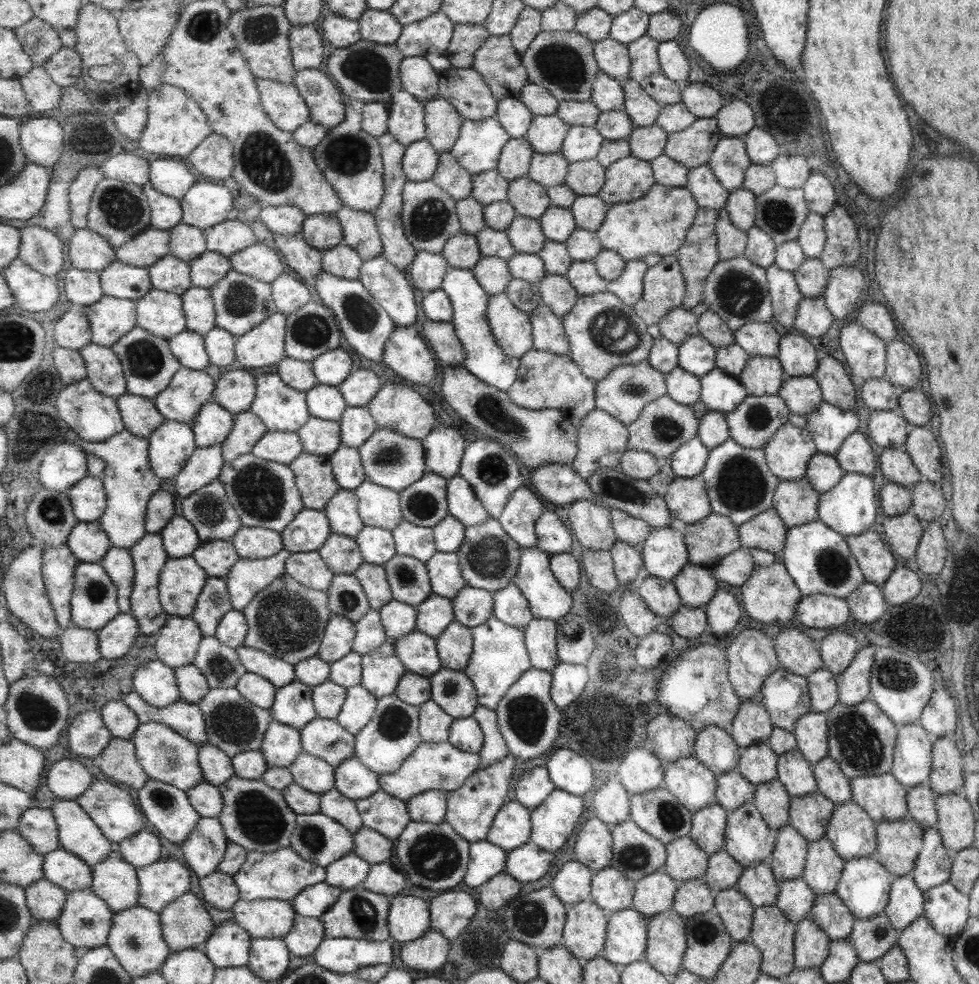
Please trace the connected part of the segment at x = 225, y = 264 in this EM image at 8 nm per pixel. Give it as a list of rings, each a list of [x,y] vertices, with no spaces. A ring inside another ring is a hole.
[[[209,250],[192,260],[190,265],[193,285],[205,289],[210,289],[223,280],[232,269],[232,261],[228,255]]]

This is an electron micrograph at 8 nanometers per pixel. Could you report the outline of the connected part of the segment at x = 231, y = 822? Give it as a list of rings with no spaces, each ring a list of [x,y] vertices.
[[[233,775],[220,786],[224,795],[224,809],[219,816],[228,840],[249,851],[275,852],[292,846],[292,832],[298,823],[298,814],[288,805],[281,790],[274,789],[264,779],[241,778]]]

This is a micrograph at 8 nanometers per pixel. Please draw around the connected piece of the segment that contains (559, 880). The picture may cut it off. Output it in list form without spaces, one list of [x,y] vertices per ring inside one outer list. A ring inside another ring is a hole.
[[[567,862],[551,886],[567,906],[591,899],[594,872],[582,862]]]

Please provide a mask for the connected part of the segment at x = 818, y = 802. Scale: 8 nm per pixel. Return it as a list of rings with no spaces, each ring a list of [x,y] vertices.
[[[819,791],[803,796],[790,796],[788,825],[792,826],[806,842],[819,840],[829,822],[829,817],[836,807]]]

